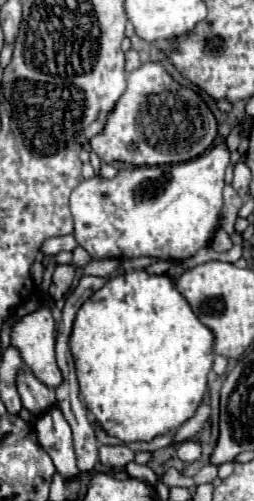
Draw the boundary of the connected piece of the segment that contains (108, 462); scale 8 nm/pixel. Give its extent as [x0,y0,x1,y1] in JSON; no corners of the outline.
[99,446,135,470]

